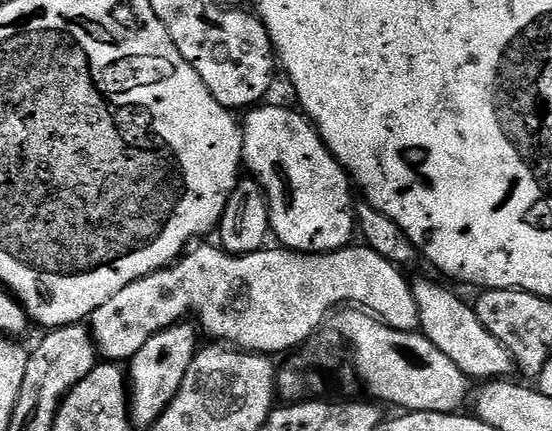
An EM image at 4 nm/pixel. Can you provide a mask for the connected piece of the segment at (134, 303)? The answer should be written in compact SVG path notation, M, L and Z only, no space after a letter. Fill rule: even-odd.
M202 245L191 246L185 254L175 259L170 266L163 267L161 271L152 273L146 279L141 279L124 289L120 289L120 293L116 293L116 297L112 297L112 301L104 301L104 305L100 305L100 309L94 311L94 314L88 320L88 326L90 334L94 336L94 346L103 360L129 361L133 355L140 353L140 349L144 349L144 341L148 341L148 337L160 333L165 327L171 327L173 323L183 322L187 317L193 317L196 320L203 336L211 335L214 338L211 340L217 341L219 344L229 345L240 351L252 351L267 357L274 357L277 351L290 351L293 347L298 347L301 343L308 342L310 338L311 342L319 334L320 328L325 324L328 316L339 309L345 308L347 305L353 305L355 308L369 311L381 323L388 325L392 329L400 329L401 331L419 330L418 310L416 309L416 299L411 280L409 278L406 280L402 276L403 268L399 264L393 263L392 260L386 259L380 253L374 252L372 248L365 245L359 245L359 247L349 245L340 248L338 251L330 251L326 254L302 254L298 251L285 249L277 249L278 251L263 249L261 251L253 251L247 255L229 255L218 245L214 245L214 247L198 246Z

